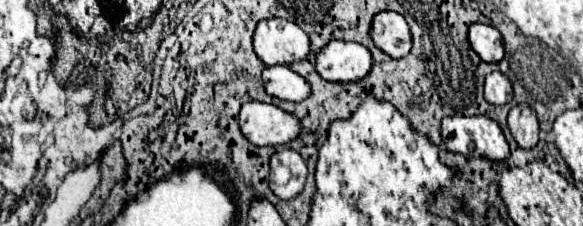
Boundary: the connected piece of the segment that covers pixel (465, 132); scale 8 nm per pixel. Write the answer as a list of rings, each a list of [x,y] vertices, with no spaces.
[[[446,116],[442,118],[442,140],[448,152],[488,156],[490,160],[508,158],[508,142],[488,116]]]

